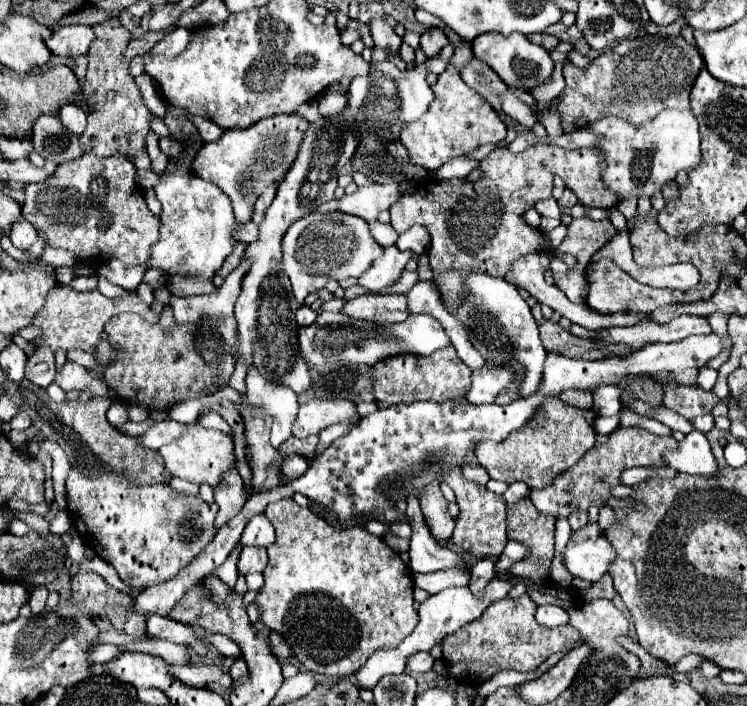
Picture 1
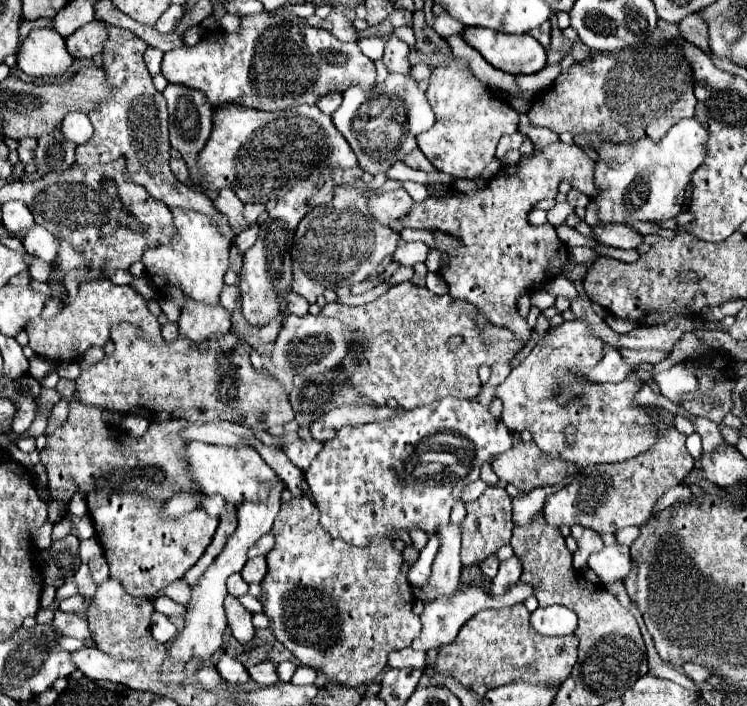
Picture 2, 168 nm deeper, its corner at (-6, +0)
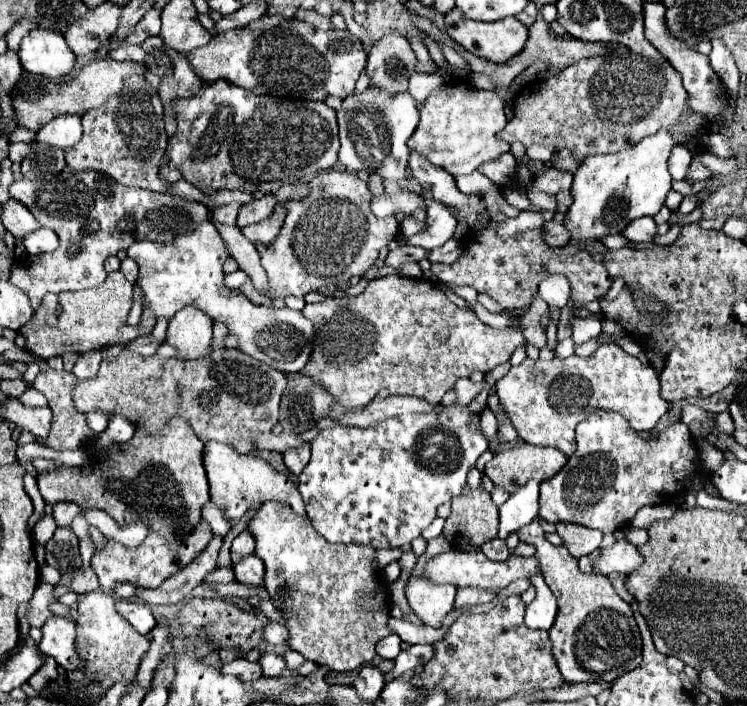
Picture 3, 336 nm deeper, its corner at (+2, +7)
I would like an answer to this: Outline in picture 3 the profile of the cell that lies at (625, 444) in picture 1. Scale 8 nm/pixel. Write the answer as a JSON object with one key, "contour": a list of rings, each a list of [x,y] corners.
{"contour":[[[599,410],[591,412],[589,418],[577,426],[577,450],[563,466],[563,470],[553,478],[541,482],[539,516],[551,524],[575,522],[587,528],[597,528],[607,534],[627,526],[639,508],[649,504],[661,504],[669,500],[671,494],[671,498],[681,496],[687,488],[687,480],[691,480],[691,476],[701,470],[701,464],[697,446],[691,438],[689,428],[683,422],[669,426],[657,438],[641,438],[633,428],[629,428],[629,422],[621,414],[607,412],[599,418],[597,412]]]}

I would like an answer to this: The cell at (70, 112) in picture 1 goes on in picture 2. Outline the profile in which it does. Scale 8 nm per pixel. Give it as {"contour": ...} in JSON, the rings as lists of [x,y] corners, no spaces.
{"contour":[[[73,111],[73,113],[65,115],[65,119],[61,123],[61,131],[71,143],[81,145],[93,135],[93,125],[91,125],[91,121],[89,121],[89,117],[85,113]]]}

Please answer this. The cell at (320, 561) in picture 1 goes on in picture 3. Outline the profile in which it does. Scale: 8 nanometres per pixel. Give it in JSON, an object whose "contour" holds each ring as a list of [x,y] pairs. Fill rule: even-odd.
{"contour":[[[265,502],[249,520],[247,530],[233,540],[233,564],[253,550],[265,562],[265,588],[271,602],[287,618],[291,634],[287,644],[293,650],[335,672],[357,672],[373,662],[377,642],[391,632],[387,628],[389,592],[375,568],[373,548],[331,544],[315,532],[309,518],[301,518],[277,502]],[[375,592],[377,596],[373,596]],[[369,630],[377,630],[375,640],[371,640]]]}

